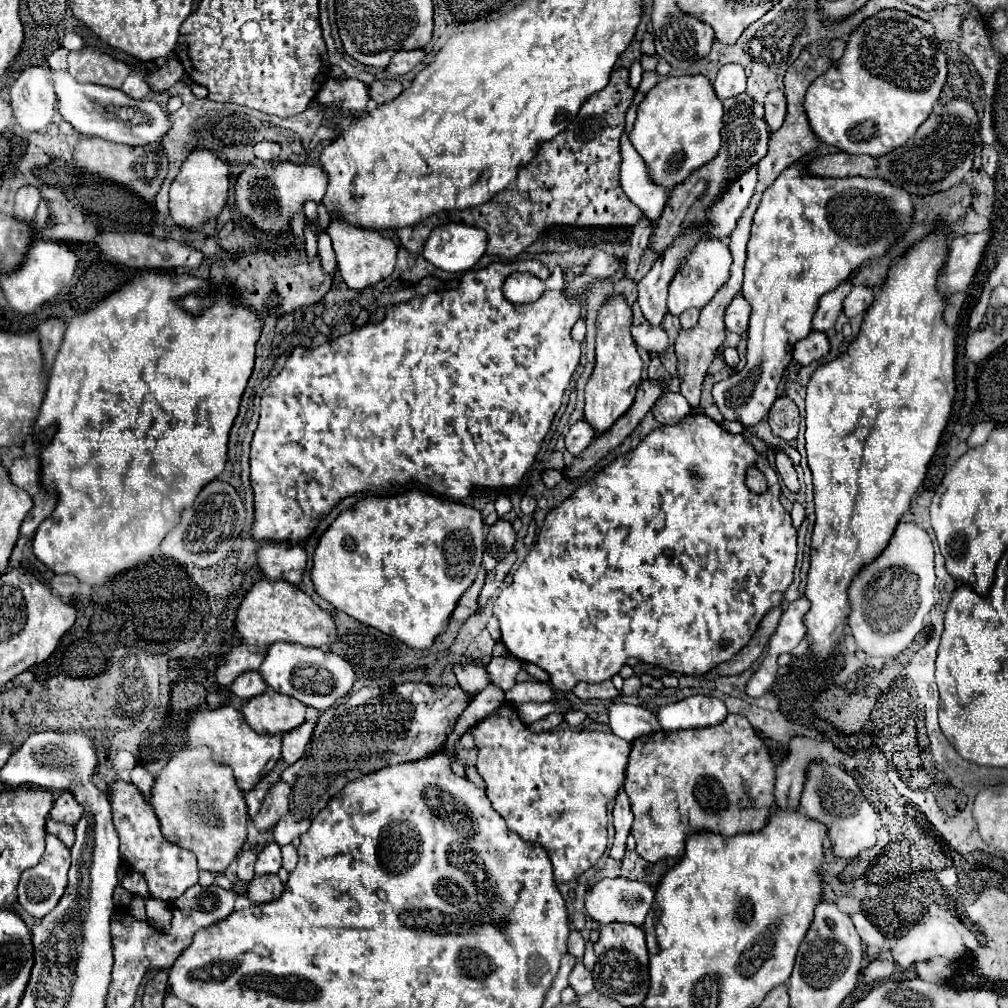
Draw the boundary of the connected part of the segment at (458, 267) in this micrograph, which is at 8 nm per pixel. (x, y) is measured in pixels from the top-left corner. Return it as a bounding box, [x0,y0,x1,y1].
[423,223,487,273]

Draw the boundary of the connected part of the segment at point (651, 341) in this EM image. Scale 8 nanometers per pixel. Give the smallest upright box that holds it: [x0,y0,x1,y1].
[631,323,669,353]

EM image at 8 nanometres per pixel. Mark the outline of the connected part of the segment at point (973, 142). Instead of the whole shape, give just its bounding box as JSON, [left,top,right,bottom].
[807,97,983,195]

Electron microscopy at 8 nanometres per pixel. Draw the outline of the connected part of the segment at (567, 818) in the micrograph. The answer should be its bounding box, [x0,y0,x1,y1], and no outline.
[475,703,631,883]

